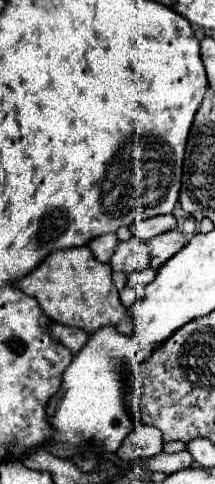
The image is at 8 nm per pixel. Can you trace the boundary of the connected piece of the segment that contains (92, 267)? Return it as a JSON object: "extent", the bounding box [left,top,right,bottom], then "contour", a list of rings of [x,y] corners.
{"extent":[18,246,130,334],"contour":[[[88,246],[52,252],[50,258],[46,256],[42,264],[18,280],[18,288],[38,298],[42,312],[54,322],[82,328],[88,334],[110,324],[122,330],[122,334],[130,332],[130,310],[120,304],[118,290],[112,284],[112,268],[98,262]]]}

